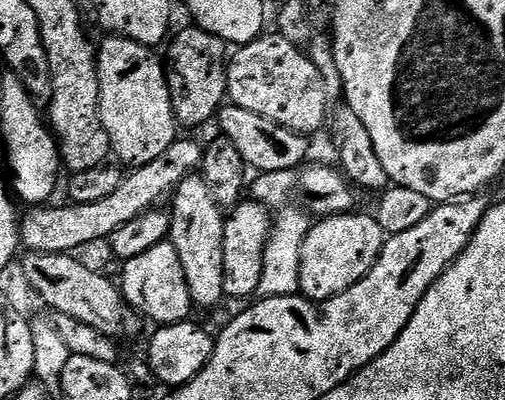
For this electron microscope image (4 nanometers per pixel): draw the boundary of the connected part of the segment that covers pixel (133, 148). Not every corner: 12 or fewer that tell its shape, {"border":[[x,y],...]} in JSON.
{"border":[[130,38],[97,51],[118,163],[146,166],[179,123],[164,61]]}

